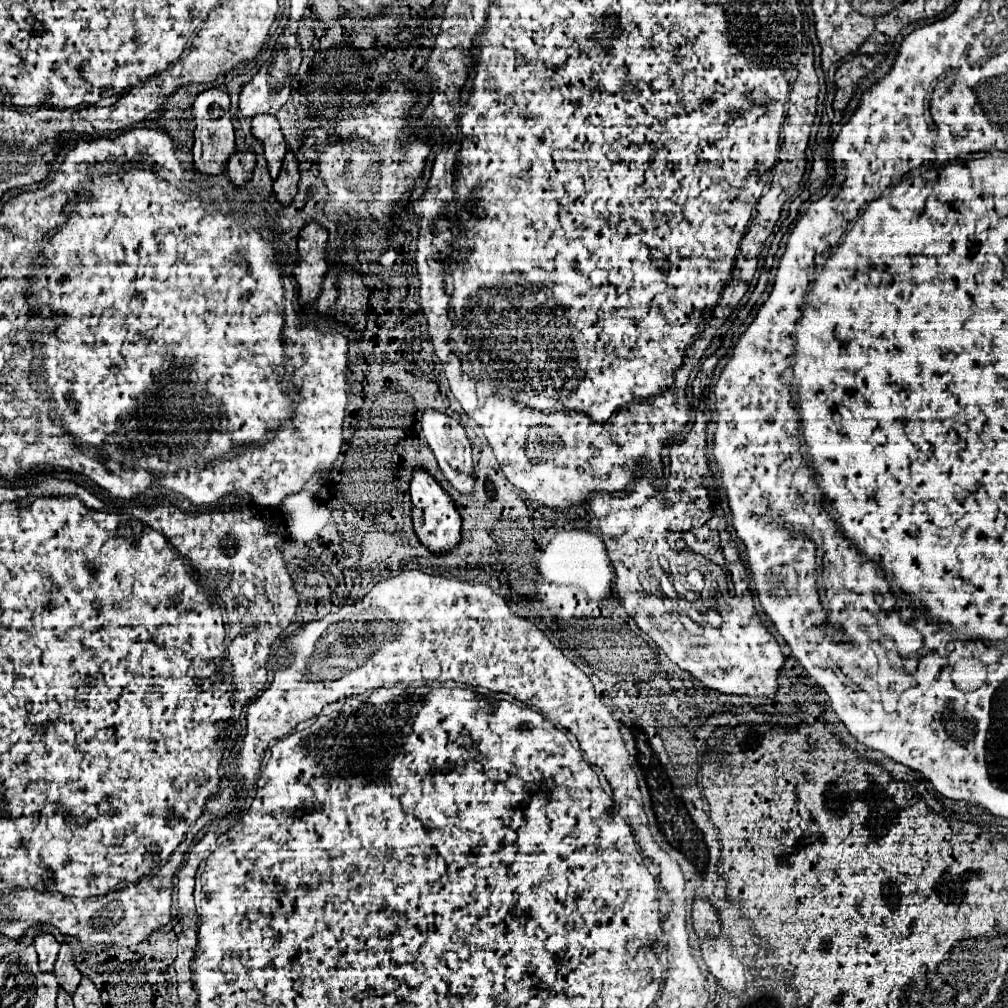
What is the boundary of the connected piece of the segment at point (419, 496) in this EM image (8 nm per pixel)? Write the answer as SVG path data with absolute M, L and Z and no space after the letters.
M415 468L411 478L411 502L413 502L413 526L415 534L419 536L421 544L425 544L431 552L441 554L453 548L461 534L461 514L453 498L439 486L439 482L433 478L433 474L425 468Z

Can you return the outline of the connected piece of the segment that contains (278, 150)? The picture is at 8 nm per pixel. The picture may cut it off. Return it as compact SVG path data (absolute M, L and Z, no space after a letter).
M257 114L255 120L251 122L251 130L253 130L255 138L259 138L263 142L265 158L269 162L269 172L271 172L271 178L275 180L281 170L283 156L287 152L287 144L281 134L279 120L273 114Z

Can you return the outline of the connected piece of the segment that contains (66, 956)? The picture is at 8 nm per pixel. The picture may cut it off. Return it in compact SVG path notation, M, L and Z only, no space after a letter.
M67 942L61 944L61 950L59 950L59 956L57 956L57 962L55 962L55 970L53 970L53 972L55 972L57 980L59 980L59 984L61 984L69 994L73 994L75 988L79 986L81 972L79 972L77 966L75 966L71 944L67 944Z

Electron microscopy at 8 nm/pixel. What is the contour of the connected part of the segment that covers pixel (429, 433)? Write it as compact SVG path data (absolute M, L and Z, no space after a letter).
M423 410L421 416L421 430L423 436L427 438L439 468L443 470L445 478L463 494L471 494L473 490L473 464L471 464L471 442L465 434L465 430L461 428L461 424L455 418L449 418L447 414L439 412L439 410Z

